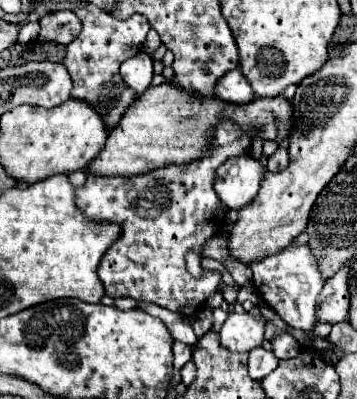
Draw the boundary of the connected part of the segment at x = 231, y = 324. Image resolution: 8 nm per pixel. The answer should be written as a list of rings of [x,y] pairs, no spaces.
[[[248,312],[230,314],[220,330],[220,344],[230,352],[250,352],[264,340],[264,320]]]

